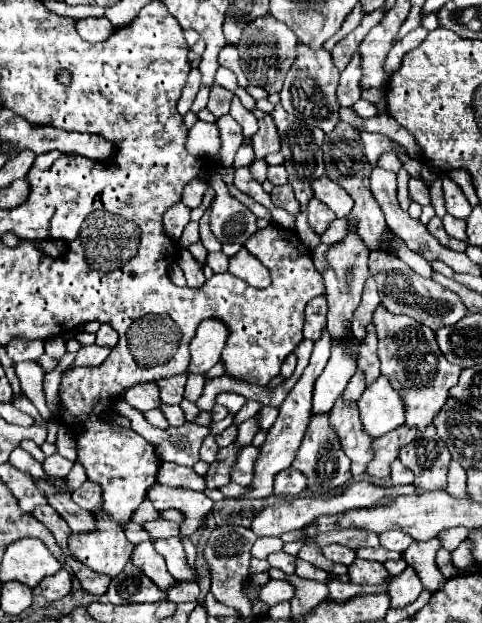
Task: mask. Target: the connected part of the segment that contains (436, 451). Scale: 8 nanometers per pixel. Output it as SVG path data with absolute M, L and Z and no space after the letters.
M434 425L426 427L410 445L400 449L400 461L414 473L414 487L418 491L446 489L450 453L436 435Z

